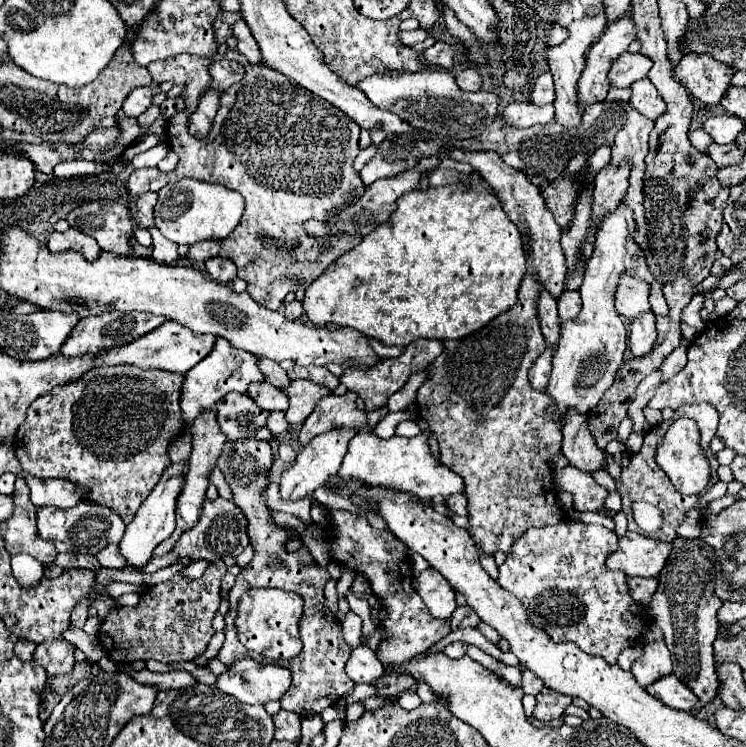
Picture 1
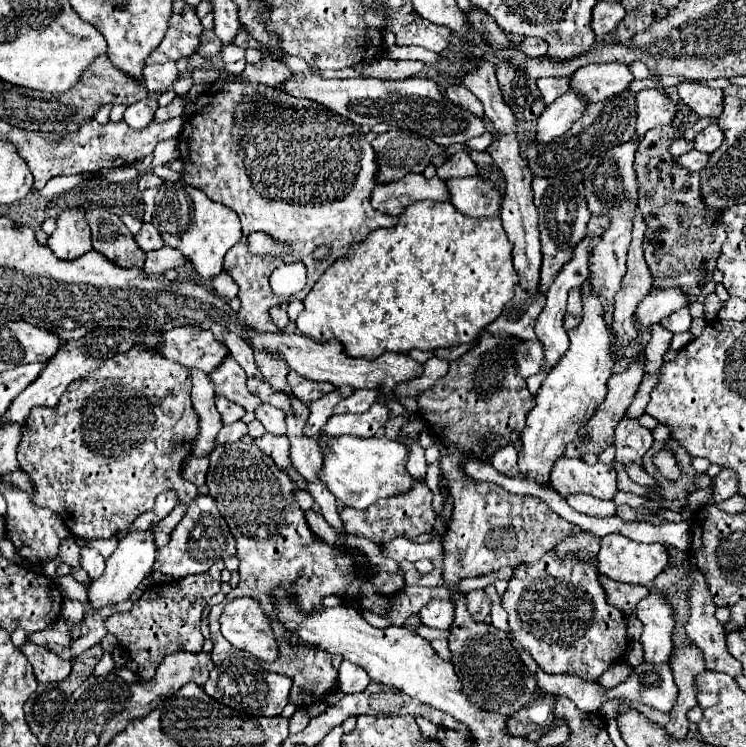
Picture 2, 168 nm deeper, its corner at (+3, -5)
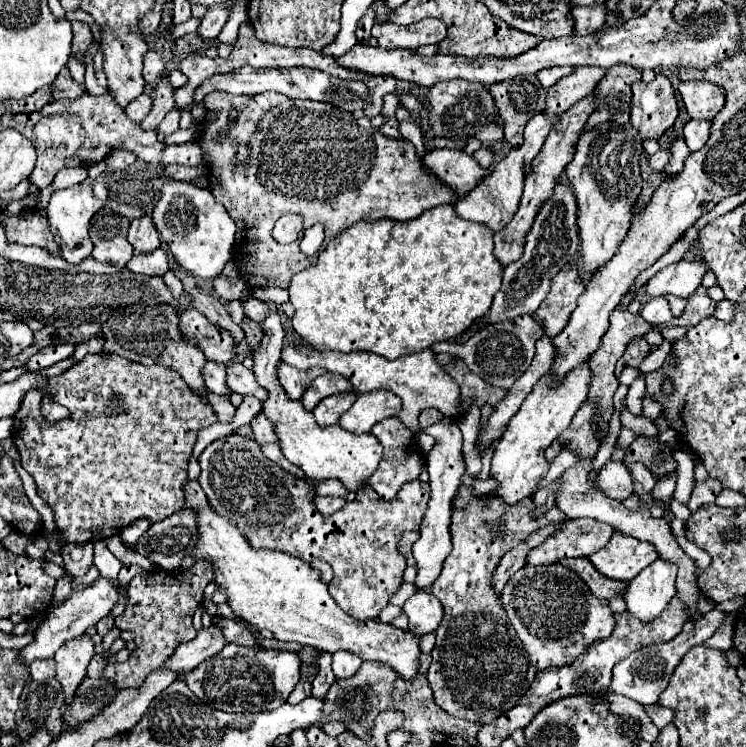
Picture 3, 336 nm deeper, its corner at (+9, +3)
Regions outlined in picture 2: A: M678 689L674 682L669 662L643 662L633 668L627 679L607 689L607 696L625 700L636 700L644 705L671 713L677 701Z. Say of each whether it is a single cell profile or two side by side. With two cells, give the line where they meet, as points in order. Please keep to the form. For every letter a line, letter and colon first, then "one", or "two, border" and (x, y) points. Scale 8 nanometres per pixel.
A: one

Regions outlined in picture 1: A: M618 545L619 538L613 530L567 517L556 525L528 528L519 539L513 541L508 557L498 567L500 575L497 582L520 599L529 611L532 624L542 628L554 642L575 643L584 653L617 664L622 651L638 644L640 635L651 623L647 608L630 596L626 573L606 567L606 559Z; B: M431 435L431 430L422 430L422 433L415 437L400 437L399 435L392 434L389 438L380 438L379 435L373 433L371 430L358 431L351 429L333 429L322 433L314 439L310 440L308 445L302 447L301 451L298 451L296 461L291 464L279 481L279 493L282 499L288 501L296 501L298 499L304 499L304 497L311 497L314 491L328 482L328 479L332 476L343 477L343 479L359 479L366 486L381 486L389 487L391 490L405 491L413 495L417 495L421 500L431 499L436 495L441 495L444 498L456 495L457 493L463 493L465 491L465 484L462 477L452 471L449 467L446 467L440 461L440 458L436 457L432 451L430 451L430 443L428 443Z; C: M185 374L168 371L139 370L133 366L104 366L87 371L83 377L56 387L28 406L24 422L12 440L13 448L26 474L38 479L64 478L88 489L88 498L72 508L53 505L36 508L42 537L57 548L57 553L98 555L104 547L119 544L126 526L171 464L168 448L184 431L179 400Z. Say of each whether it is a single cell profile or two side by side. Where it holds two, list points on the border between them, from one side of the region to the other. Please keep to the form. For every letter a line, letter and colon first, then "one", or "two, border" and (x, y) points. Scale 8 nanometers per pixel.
A: one
B: two, border (356, 432), (346, 445), (346, 451), (338, 468), (338, 474)
C: two, border (86, 499), (111, 507), (126, 524)

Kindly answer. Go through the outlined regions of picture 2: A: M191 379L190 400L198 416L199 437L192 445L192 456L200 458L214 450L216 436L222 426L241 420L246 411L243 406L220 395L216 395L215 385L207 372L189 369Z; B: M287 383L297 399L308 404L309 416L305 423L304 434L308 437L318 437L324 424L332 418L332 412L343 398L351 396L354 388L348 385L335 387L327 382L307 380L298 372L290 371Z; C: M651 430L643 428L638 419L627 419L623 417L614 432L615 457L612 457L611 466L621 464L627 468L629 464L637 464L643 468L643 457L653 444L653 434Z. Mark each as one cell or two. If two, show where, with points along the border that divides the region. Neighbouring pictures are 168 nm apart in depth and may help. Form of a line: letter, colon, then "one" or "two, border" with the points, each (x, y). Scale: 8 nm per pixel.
A: two, border (215, 394), (213, 398), (214, 404), (223, 425)
B: two, border (335, 389), (320, 395), (308, 405)
C: one

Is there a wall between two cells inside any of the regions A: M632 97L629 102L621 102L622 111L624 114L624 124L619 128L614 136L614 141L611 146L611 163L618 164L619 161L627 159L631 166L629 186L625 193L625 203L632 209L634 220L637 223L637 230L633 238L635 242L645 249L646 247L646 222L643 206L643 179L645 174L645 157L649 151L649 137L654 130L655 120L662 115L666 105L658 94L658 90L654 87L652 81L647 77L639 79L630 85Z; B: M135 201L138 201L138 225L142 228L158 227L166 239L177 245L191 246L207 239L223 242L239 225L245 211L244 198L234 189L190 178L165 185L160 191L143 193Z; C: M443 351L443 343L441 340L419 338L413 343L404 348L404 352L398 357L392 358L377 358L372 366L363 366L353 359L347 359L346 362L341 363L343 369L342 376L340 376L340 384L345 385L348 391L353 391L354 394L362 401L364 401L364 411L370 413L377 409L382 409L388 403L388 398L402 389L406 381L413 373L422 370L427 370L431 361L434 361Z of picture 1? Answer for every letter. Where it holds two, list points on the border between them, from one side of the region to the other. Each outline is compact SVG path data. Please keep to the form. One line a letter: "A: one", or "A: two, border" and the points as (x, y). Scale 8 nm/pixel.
A: two, border (629, 102), (640, 112), (654, 120)
B: two, border (157, 191), (157, 199), (152, 214), (154, 226)
C: one

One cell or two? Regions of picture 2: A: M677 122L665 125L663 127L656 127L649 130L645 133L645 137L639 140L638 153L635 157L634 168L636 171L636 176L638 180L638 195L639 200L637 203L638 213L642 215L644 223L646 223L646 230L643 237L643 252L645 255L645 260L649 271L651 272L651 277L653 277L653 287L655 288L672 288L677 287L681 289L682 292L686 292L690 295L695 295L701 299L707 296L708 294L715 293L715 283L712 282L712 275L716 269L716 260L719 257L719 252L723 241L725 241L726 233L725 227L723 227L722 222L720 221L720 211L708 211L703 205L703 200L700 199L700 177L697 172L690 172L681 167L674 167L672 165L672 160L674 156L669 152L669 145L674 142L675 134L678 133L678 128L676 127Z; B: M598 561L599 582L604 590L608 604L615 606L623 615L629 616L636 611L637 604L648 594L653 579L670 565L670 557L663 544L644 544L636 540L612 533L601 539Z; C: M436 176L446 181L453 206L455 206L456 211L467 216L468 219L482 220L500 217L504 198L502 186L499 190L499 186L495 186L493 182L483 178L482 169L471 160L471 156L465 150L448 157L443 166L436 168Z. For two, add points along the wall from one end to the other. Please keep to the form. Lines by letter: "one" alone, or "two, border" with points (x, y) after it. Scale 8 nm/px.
A: one
B: two, border (600, 574), (603, 573), (615, 581), (648, 586)
C: two, border (481, 174), (463, 177), (445, 180)

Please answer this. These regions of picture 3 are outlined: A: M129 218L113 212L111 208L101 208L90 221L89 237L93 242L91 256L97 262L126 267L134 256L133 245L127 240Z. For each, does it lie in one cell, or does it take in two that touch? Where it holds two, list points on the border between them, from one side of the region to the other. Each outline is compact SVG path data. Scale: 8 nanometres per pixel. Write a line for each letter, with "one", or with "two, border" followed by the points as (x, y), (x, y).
A: one

